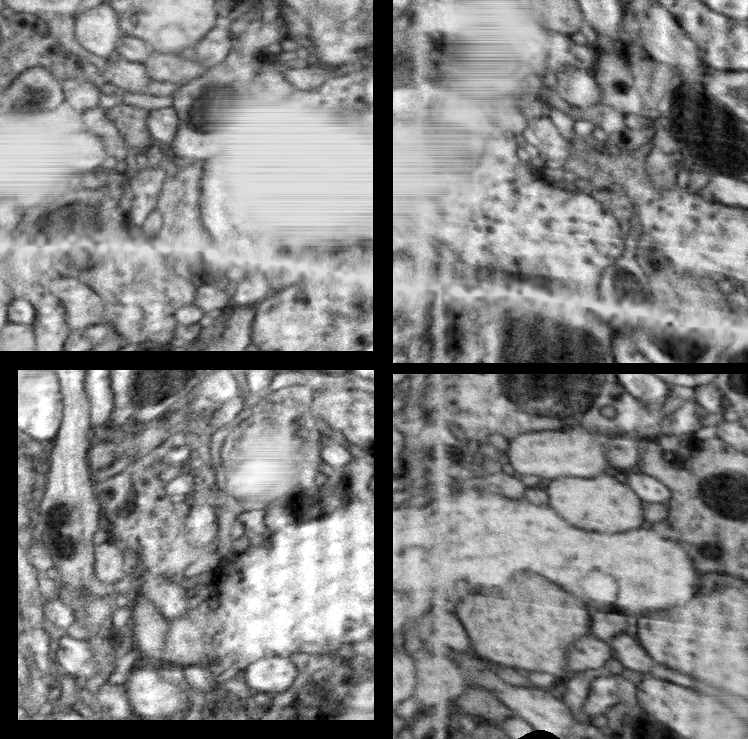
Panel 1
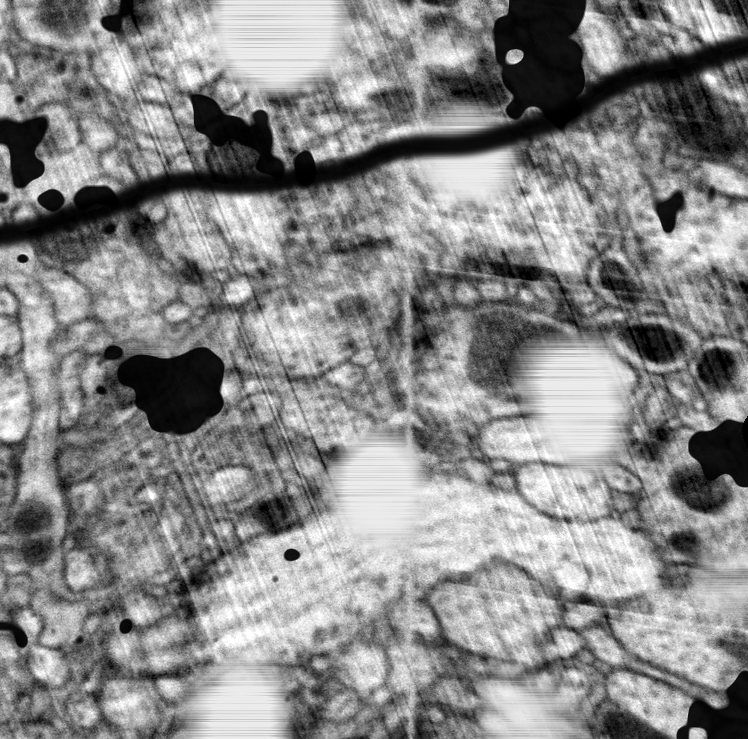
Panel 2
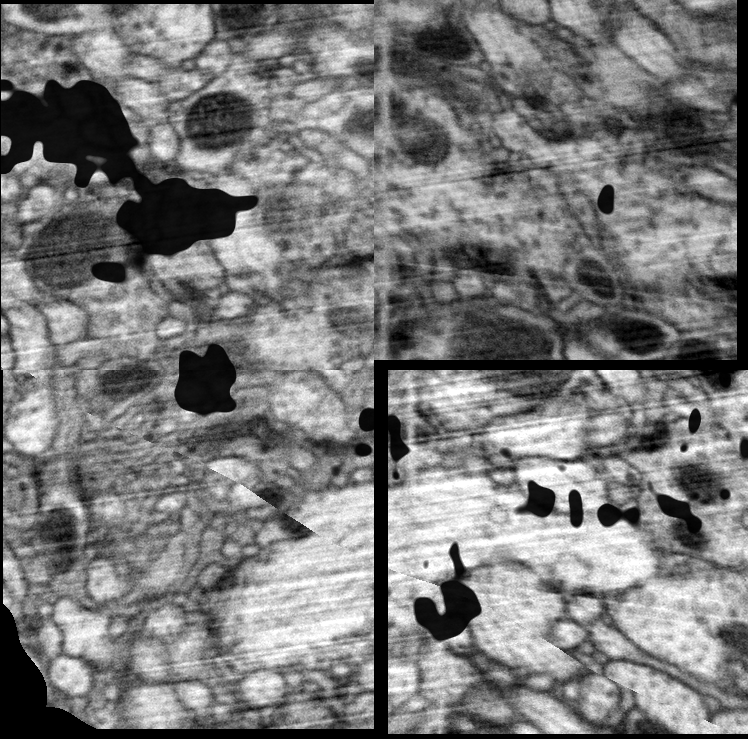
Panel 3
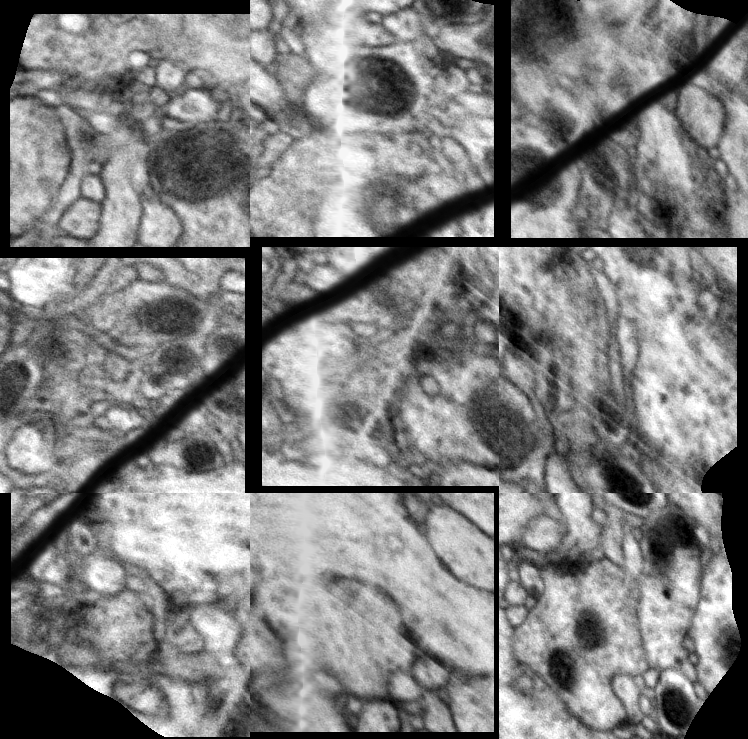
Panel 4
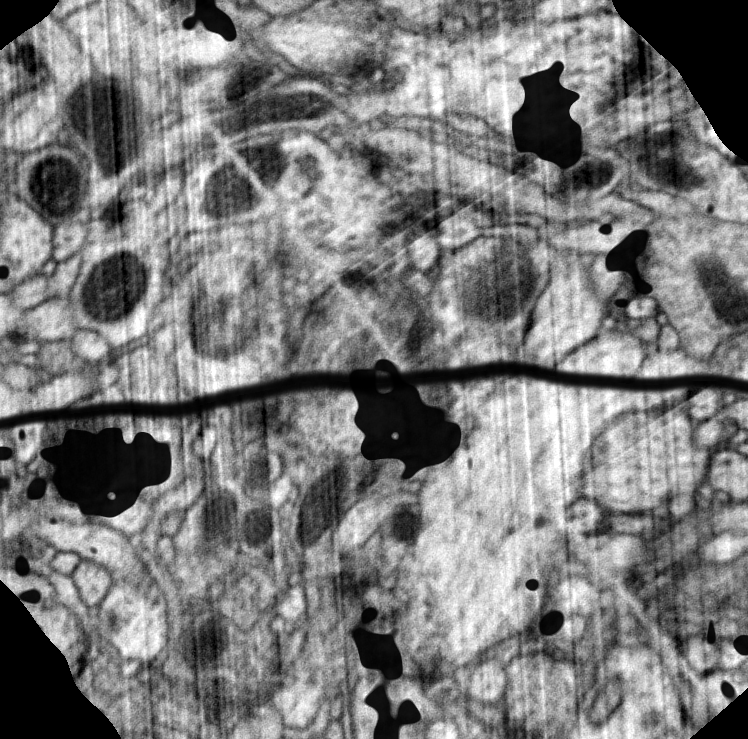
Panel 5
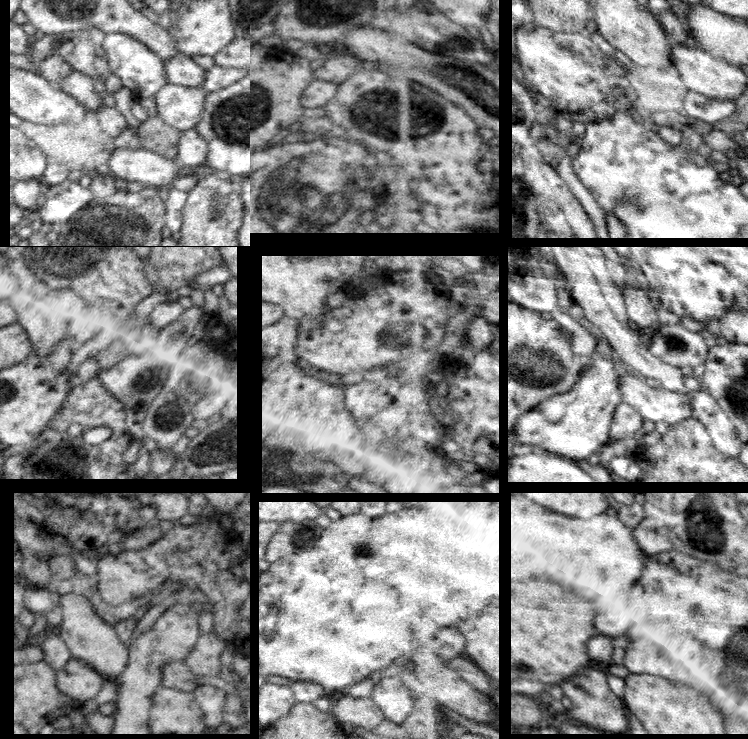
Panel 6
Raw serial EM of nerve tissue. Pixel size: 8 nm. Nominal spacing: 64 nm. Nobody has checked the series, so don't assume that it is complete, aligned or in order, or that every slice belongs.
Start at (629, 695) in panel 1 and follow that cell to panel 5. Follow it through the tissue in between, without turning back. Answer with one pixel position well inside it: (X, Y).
(743, 477)

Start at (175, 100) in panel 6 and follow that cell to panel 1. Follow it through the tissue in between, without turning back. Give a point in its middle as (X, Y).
(129, 75)

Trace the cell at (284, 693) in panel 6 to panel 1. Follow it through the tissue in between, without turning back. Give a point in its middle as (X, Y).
(269, 676)

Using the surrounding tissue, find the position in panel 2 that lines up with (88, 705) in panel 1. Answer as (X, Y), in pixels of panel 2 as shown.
(58, 714)

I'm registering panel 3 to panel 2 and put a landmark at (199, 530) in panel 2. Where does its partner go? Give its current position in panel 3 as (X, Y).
(220, 538)

